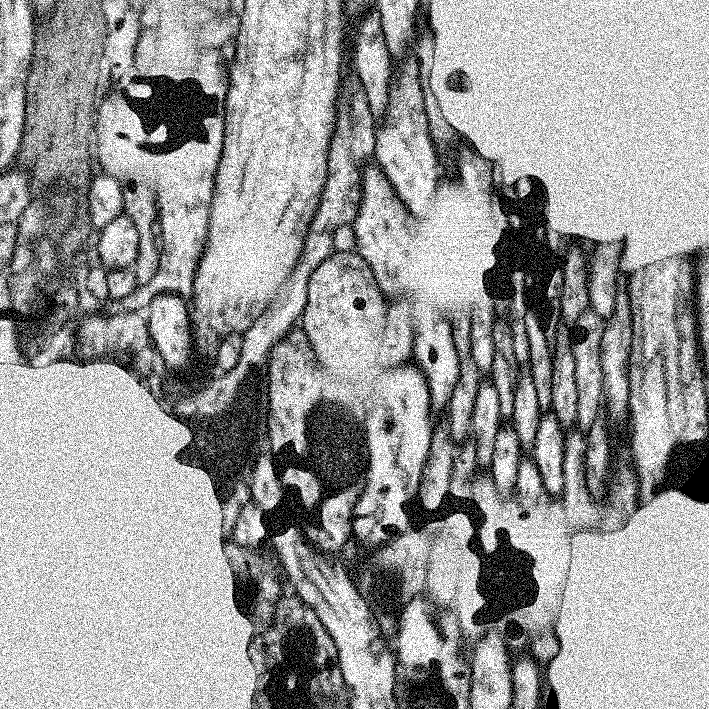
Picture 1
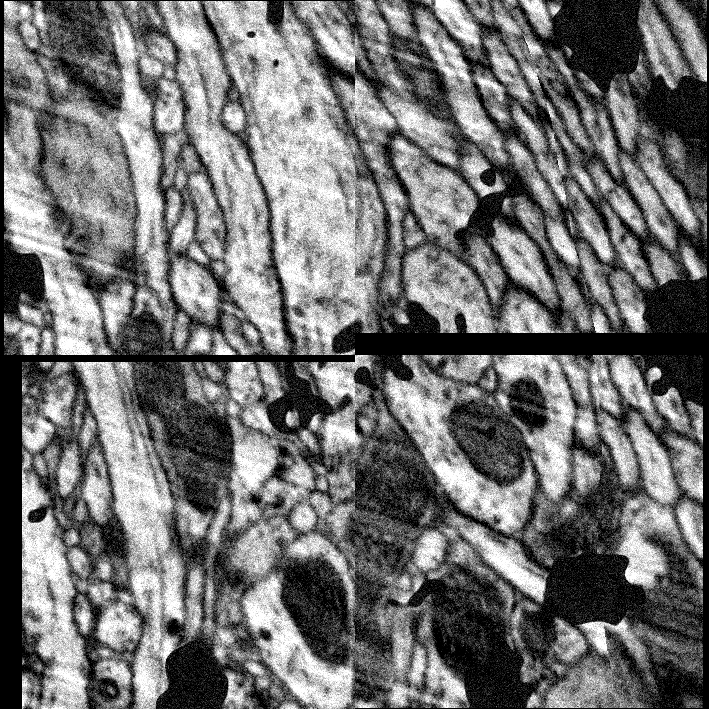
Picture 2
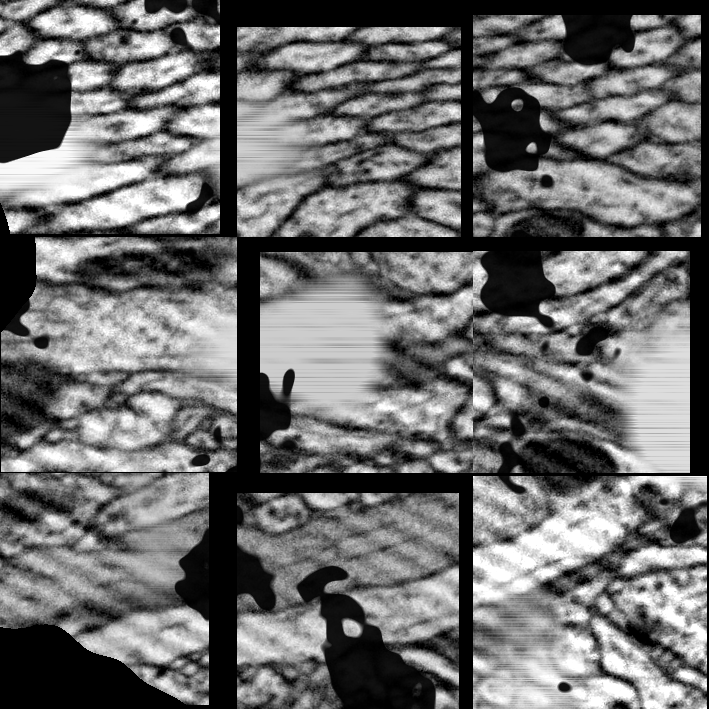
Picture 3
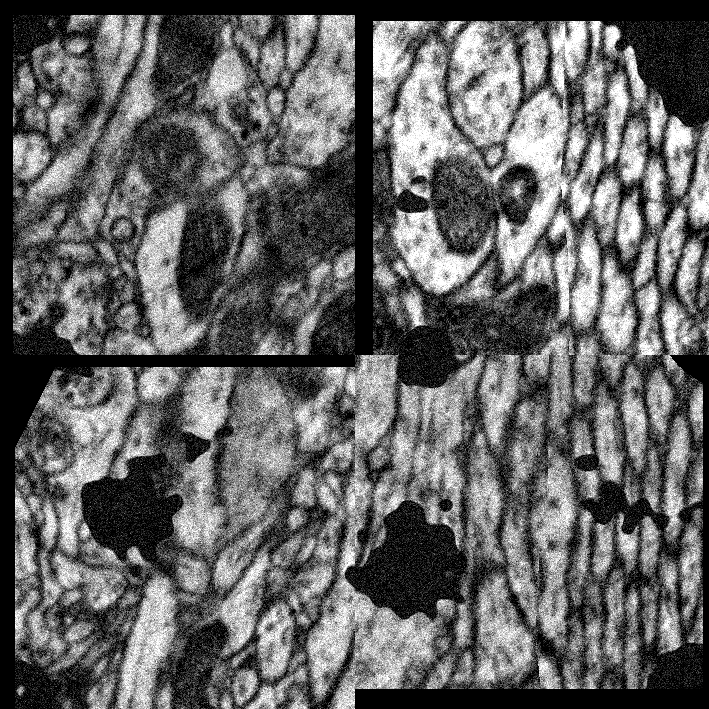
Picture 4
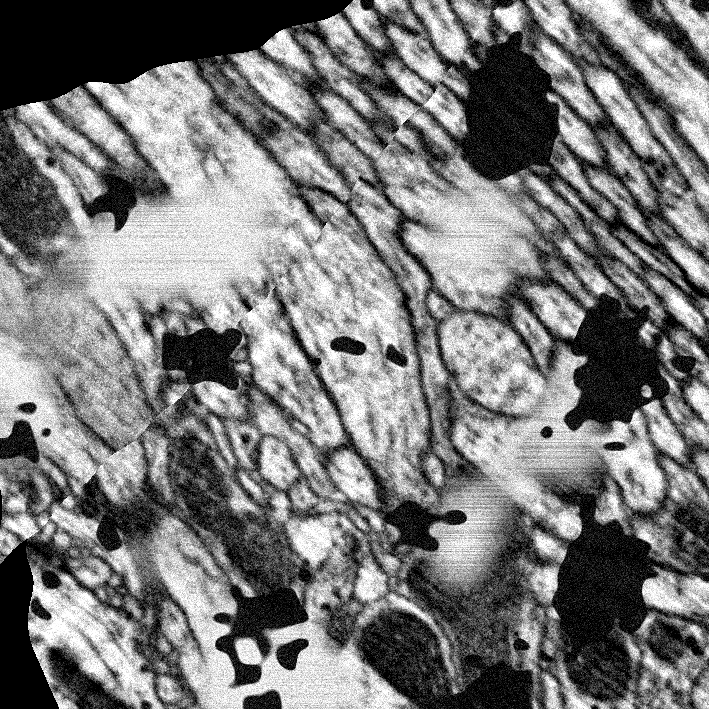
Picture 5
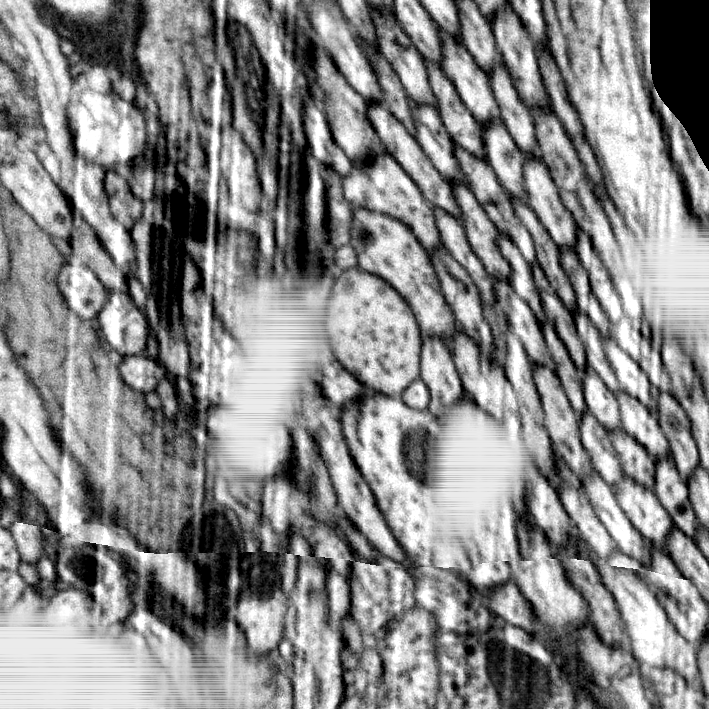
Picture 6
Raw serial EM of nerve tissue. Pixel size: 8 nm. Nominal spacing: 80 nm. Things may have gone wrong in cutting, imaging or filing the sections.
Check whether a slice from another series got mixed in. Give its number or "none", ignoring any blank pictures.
none

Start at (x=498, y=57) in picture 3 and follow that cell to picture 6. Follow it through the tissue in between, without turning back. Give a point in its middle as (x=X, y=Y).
(x=601, y=403)

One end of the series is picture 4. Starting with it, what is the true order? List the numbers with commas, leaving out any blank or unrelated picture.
4, 2, 5, 1, 3, 6

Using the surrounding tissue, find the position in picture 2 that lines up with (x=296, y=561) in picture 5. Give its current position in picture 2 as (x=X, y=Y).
(x=229, y=472)

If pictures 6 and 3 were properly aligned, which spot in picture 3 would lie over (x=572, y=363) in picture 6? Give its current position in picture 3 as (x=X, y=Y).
(x=499, y=69)

